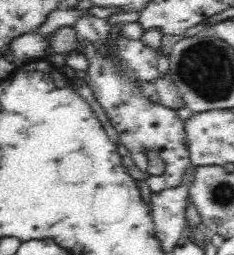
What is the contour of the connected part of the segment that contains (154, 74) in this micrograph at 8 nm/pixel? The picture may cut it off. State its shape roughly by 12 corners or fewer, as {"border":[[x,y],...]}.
{"border":[[119,28],[83,39],[84,79],[129,159],[140,146],[165,171],[150,191],[190,167],[183,121],[145,94],[165,77],[156,48]]}

